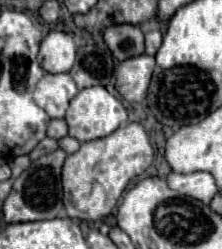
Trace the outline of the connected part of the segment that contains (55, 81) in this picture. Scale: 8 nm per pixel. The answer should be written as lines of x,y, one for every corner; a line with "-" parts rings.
70,71
46,74
34,90
34,102
40,108
44,108
50,118
64,118
66,106
76,94
78,94
78,88
70,78

